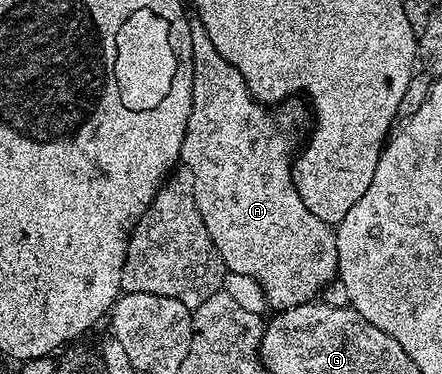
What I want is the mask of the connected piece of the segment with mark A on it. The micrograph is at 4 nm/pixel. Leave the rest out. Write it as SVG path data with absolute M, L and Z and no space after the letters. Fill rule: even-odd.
M190 18L189 32L193 46L193 100L191 101L191 117L187 121L187 129L181 146L180 162L188 166L194 174L194 197L199 215L203 219L203 225L206 226L207 233L210 234L210 239L226 268L235 273L243 273L256 281L263 289L266 304L270 308L284 309L312 303L322 294L324 288L337 279L337 250L335 249L337 237L330 224L319 221L319 217L315 217L311 209L301 207L301 199L297 199L297 191L293 189L293 183L289 183L289 171L285 171L285 151L289 151L289 143L285 143L285 131L289 131L289 127L273 127L273 119L269 119L265 111L250 102L233 65L221 56L221 51L215 49L215 45L211 45L211 37L207 37L207 29L203 29L200 19Z

